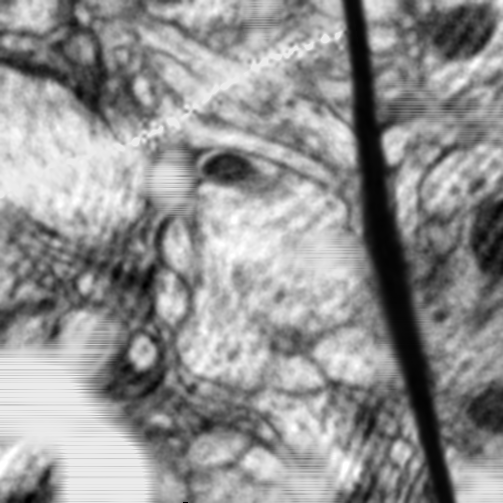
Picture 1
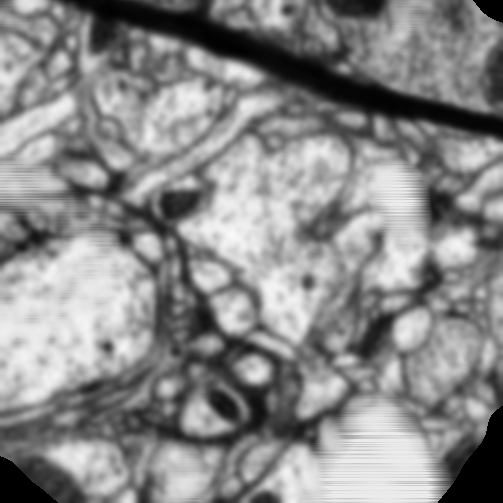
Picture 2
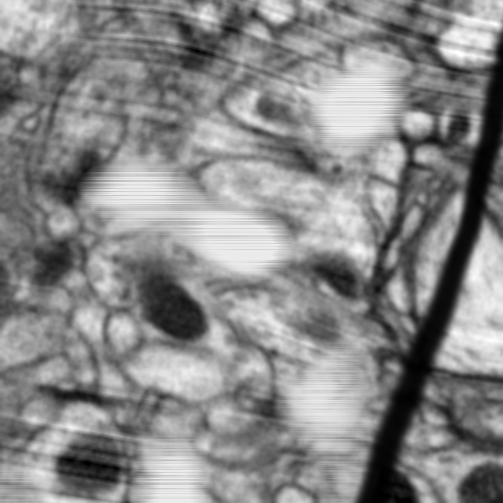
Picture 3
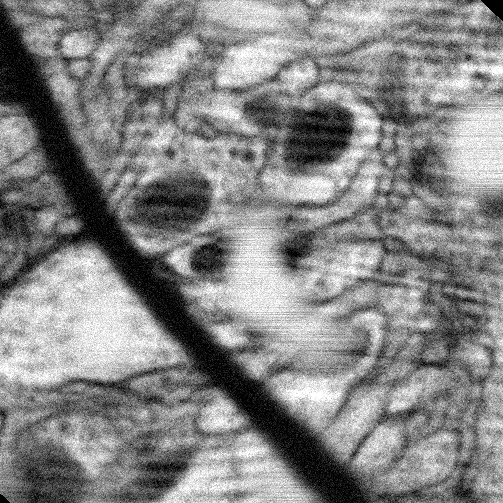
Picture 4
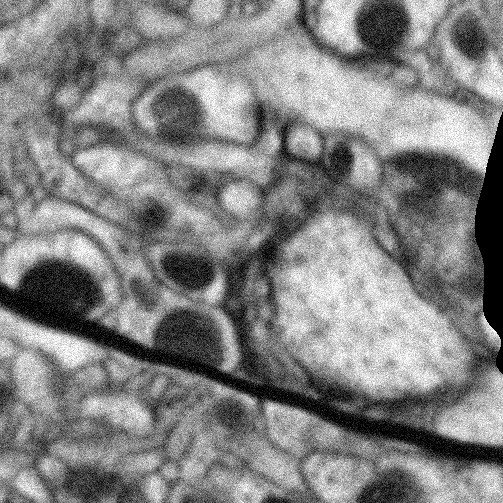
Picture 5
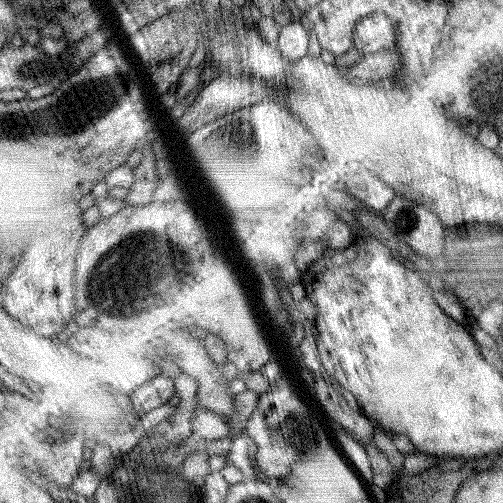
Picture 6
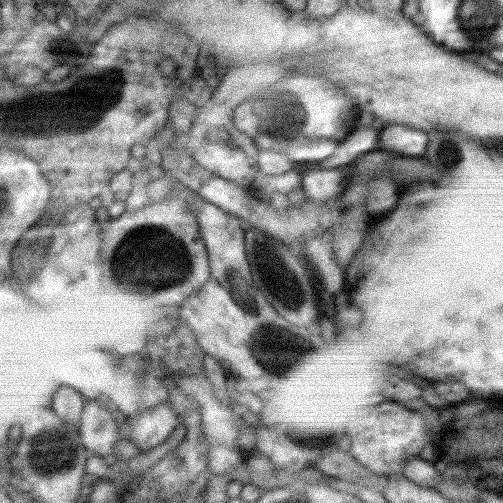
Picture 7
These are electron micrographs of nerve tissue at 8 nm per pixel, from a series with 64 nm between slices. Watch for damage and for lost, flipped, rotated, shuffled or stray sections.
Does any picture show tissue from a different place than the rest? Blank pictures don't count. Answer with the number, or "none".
none

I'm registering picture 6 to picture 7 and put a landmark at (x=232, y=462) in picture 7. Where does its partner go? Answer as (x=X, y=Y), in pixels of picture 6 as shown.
(x=219, y=436)

